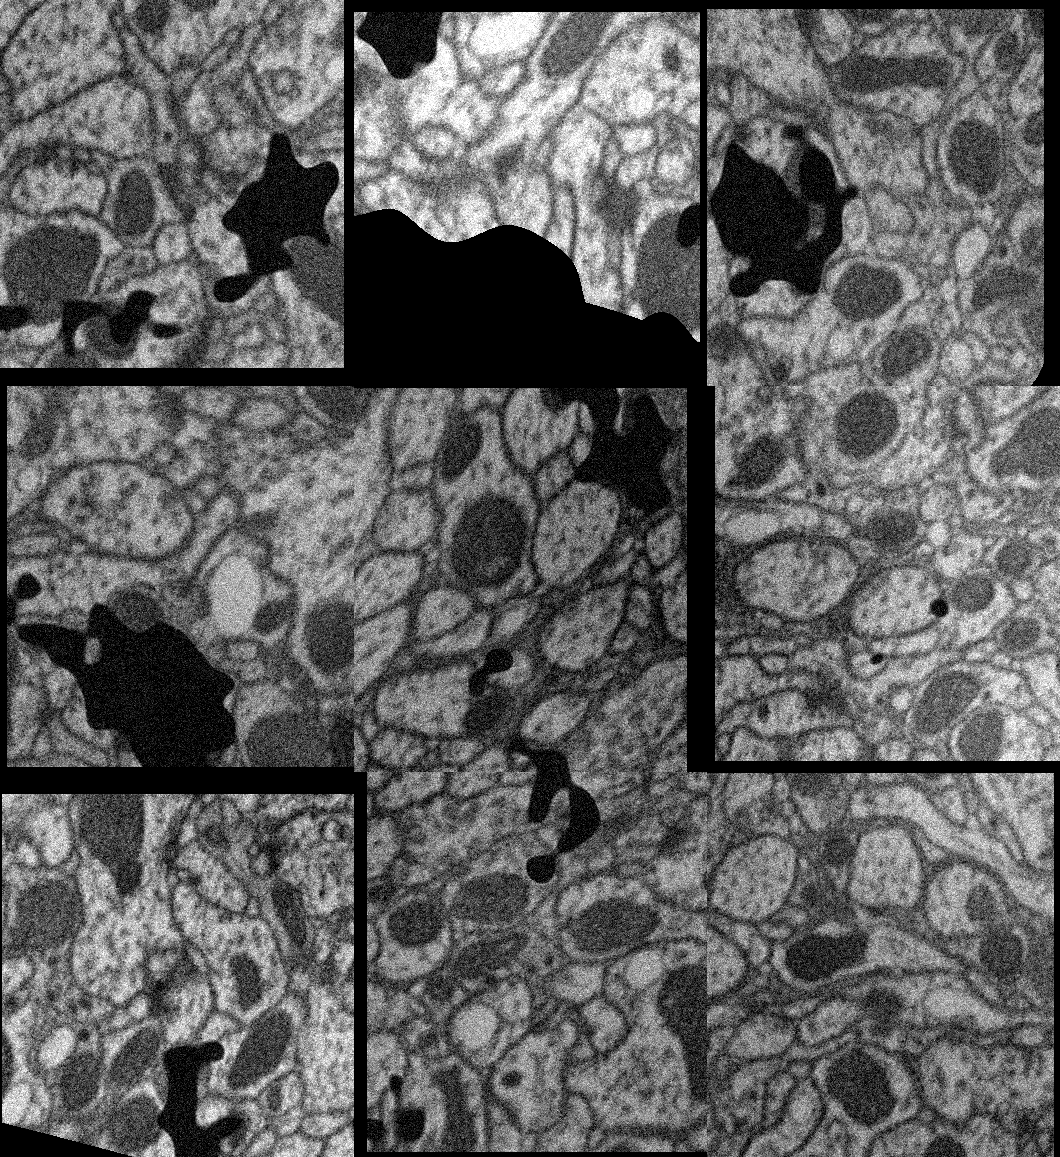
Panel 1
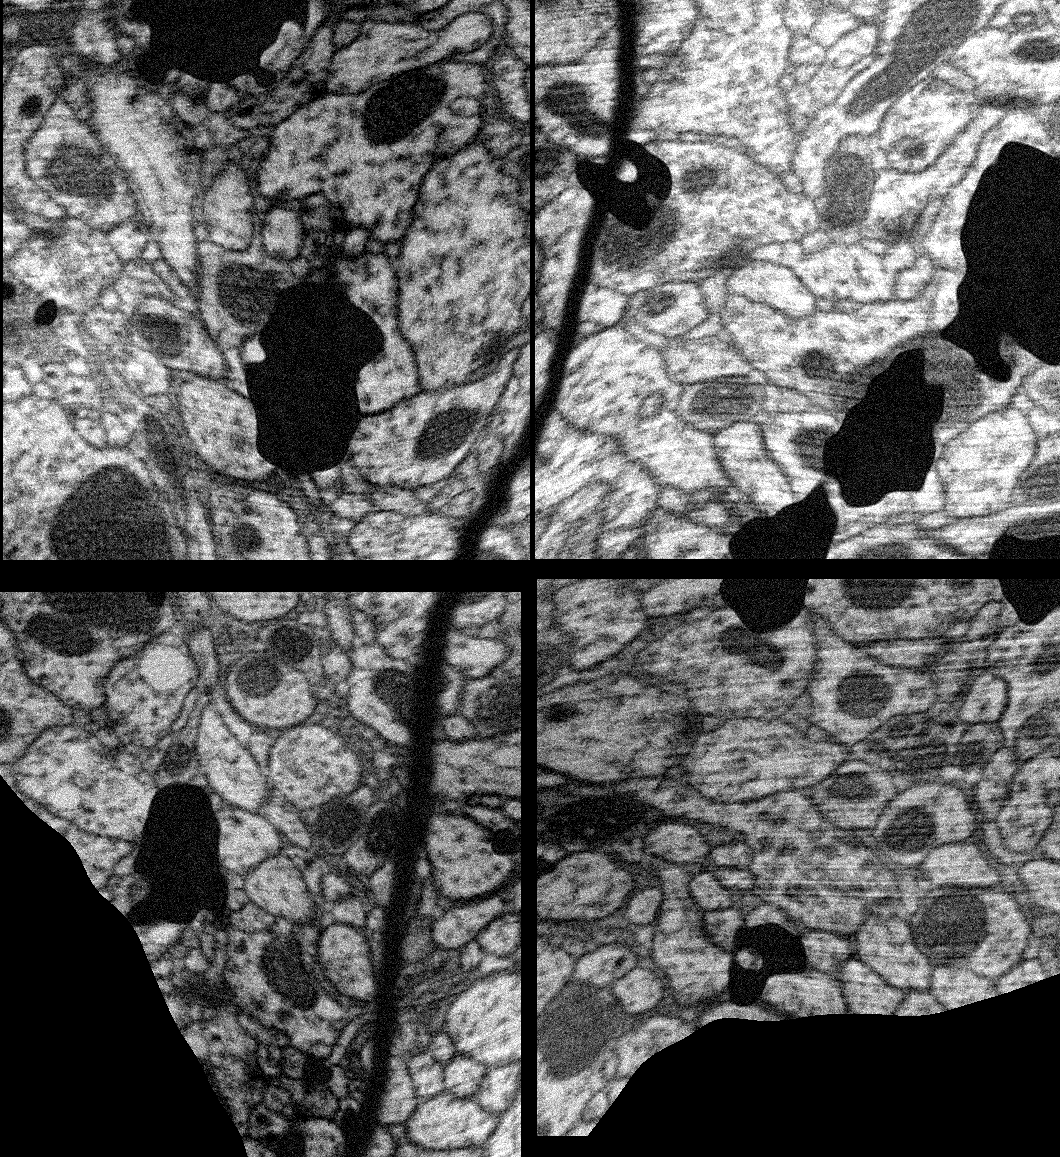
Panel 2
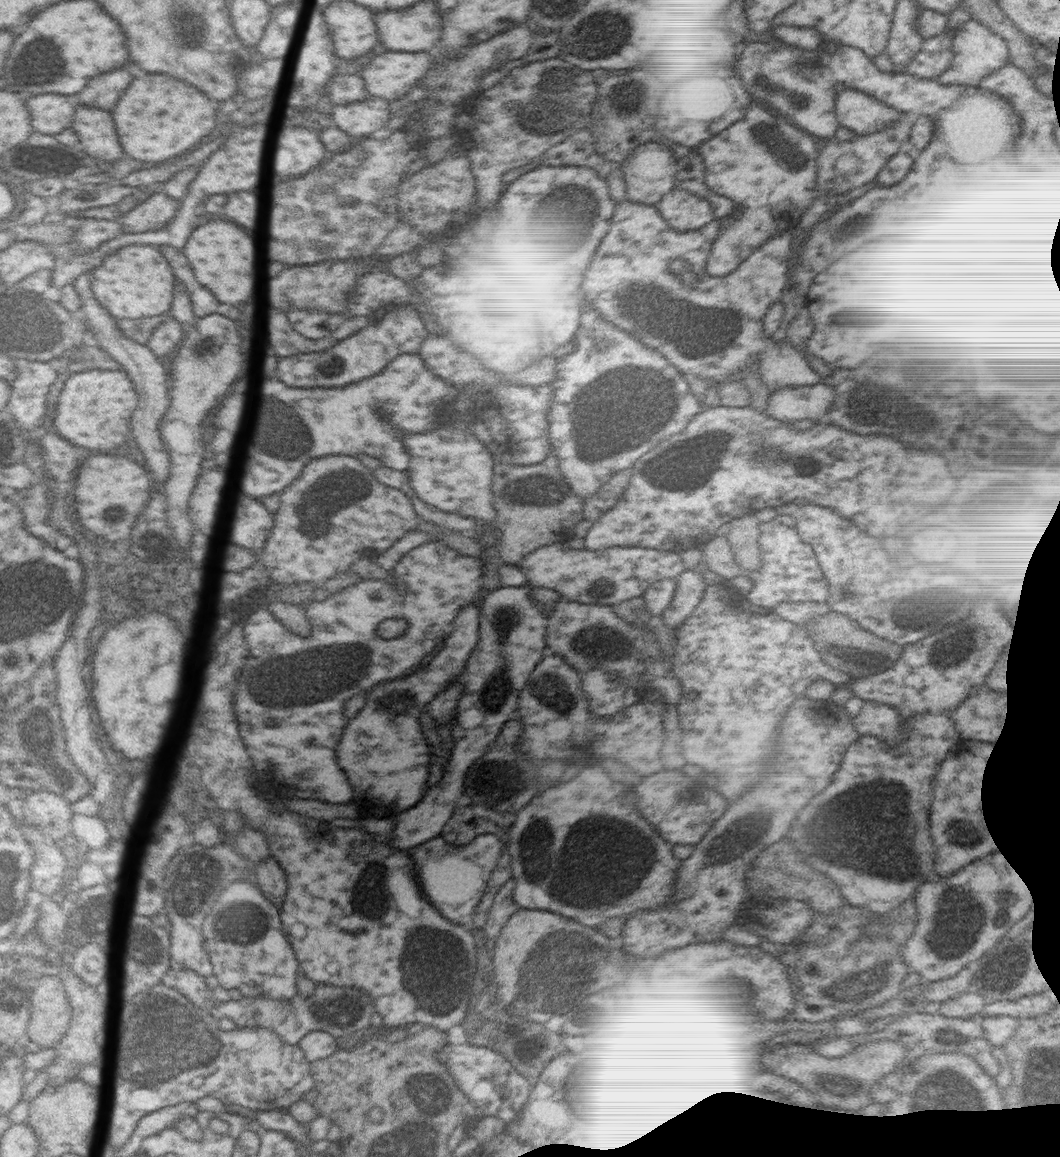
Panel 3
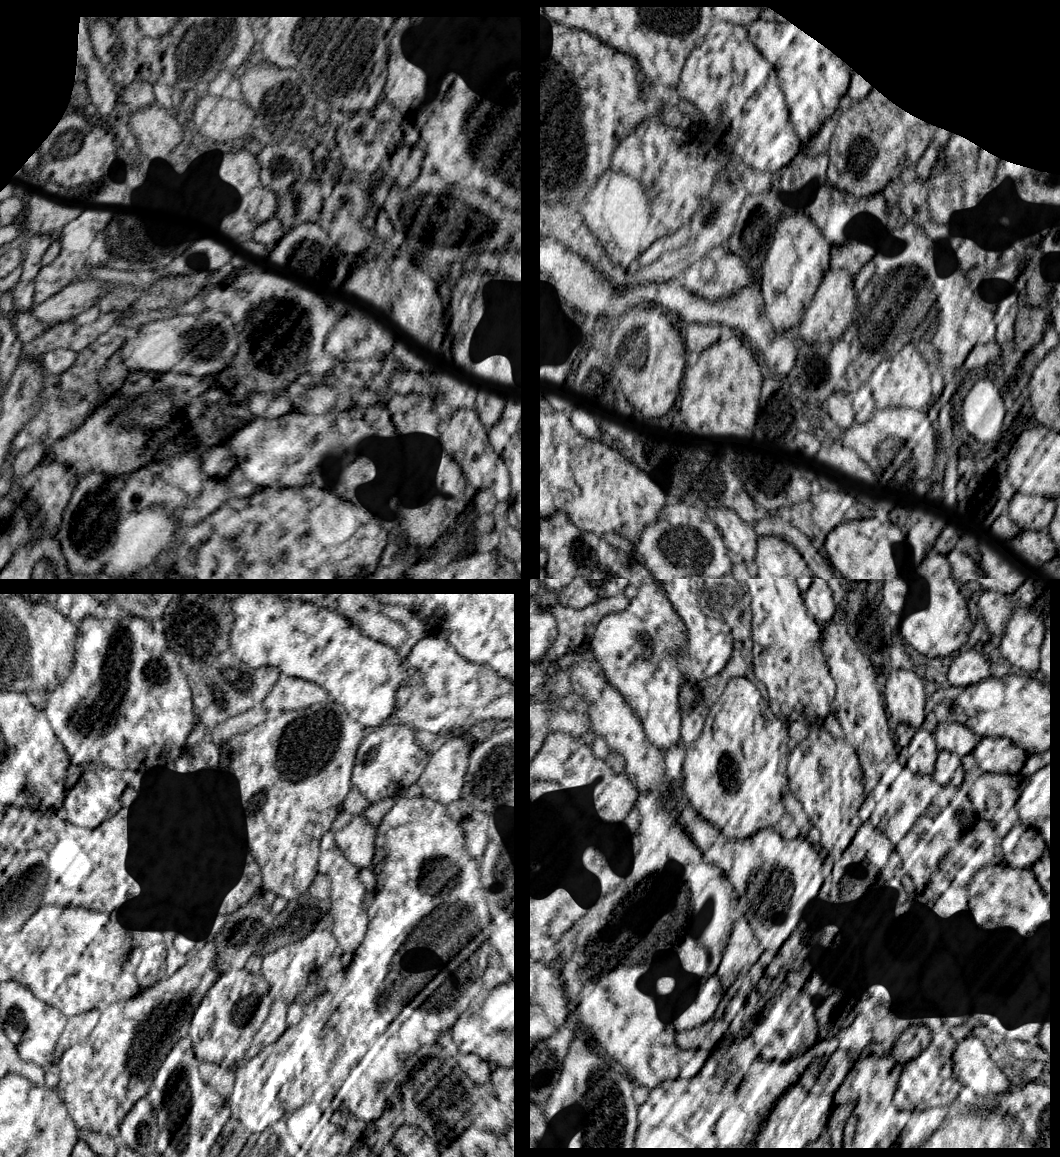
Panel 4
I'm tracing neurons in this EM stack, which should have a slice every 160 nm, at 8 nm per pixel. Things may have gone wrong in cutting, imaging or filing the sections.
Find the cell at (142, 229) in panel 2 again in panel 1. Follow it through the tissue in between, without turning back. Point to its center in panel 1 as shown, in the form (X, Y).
(1040, 667)

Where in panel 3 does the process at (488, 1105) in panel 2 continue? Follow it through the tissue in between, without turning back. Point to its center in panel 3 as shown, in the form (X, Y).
(102, 91)

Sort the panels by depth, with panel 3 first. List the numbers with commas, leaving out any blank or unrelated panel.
3, 1, 4, 2

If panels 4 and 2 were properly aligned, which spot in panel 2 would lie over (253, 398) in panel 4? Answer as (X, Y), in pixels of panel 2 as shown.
(305, 265)

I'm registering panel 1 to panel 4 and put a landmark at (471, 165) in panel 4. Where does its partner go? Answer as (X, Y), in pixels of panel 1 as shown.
(879, 481)

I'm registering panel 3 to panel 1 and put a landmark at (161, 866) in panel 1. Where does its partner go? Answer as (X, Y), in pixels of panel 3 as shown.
(791, 501)

